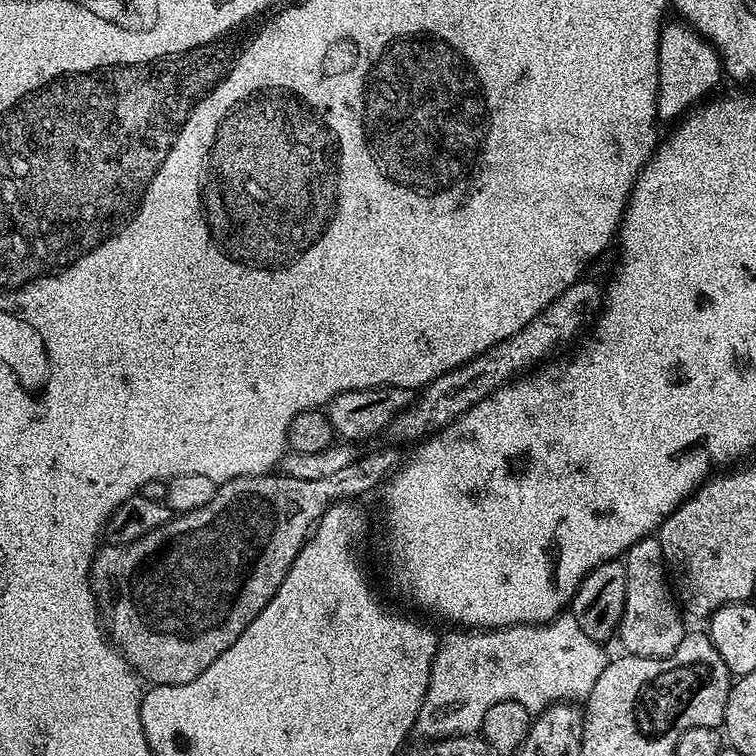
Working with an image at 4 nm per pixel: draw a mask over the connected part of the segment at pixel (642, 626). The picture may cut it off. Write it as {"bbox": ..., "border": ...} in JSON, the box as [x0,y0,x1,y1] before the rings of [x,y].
{"bbox":[617,537,686,657],"border":[[[659,537],[640,539],[628,548],[622,559],[626,570],[626,606],[617,628],[618,641],[624,646],[623,651],[631,656],[668,657],[678,648],[686,628],[667,575]]]}

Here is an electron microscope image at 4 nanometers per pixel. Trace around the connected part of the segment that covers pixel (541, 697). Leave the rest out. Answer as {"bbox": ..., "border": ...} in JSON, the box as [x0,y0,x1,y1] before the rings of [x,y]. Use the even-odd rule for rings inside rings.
{"bbox":[415,612,610,740],"border":[[[570,612],[560,613],[555,619],[545,624],[516,624],[514,627],[494,629],[454,628],[451,630],[452,632],[448,633],[445,637],[444,635],[441,637],[437,645],[434,666],[431,667],[431,678],[427,686],[426,698],[423,699],[423,704],[419,707],[416,718],[415,733],[424,736],[422,738],[426,740],[444,739],[447,736],[473,735],[477,733],[483,727],[486,712],[496,702],[512,700],[518,702],[519,705],[526,706],[528,712],[539,714],[551,704],[586,700],[590,691],[594,688],[594,683],[598,682],[599,675],[602,674],[602,670],[608,665],[610,659],[609,653],[606,654],[603,650],[605,647],[599,641],[587,637],[582,631],[582,626],[578,625],[575,615]]]}

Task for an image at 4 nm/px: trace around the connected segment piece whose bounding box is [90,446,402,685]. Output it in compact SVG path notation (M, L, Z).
M396 446L387 447L380 448L377 452L368 452L365 456L364 453L357 455L350 466L342 466L342 470L336 471L335 474L317 480L303 480L287 474L279 474L280 476L269 474L267 476L243 476L223 481L217 487L214 498L210 498L210 502L206 502L206 506L198 506L198 510L173 515L172 519L166 521L160 528L150 530L142 538L131 540L129 544L111 542L112 544L106 545L107 543L105 543L92 557L90 579L96 606L100 610L101 617L106 621L106 631L112 643L124 653L124 657L136 669L137 673L145 681L152 680L148 682L153 685L194 682L194 678L198 678L198 674L202 674L202 670L206 670L206 666L210 666L210 662L214 662L214 658L218 658L218 654L222 654L222 650L230 650L230 646L234 646L238 634L242 634L242 630L246 630L246 626L250 626L250 622L254 622L254 618L258 618L258 614L266 606L266 602L270 602L270 598L274 598L274 594L278 590L278 586L282 586L282 578L286 578L294 558L298 558L298 550L302 550L302 546L307 541L314 525L319 521L320 515L327 510L328 505L344 502L349 498L360 498L356 496L364 496L367 492L374 491L375 488L377 491L381 484L400 467L402 463L401 449Z

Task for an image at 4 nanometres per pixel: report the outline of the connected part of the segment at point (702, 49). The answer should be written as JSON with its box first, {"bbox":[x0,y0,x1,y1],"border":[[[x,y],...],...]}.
{"bbox":[656,22,722,121],"border":[[[683,22],[665,23],[660,30],[658,42],[658,90],[656,91],[656,114],[661,121],[676,120],[687,108],[692,108],[703,96],[708,96],[716,88],[720,76],[722,80],[722,65],[716,49],[697,34],[693,28]]]}

